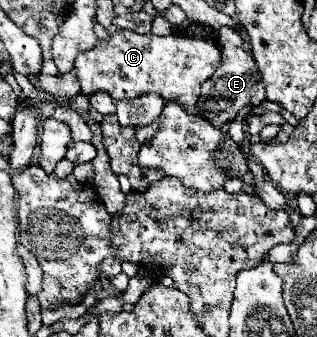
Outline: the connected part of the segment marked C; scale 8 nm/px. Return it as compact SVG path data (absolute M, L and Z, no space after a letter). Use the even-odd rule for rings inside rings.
M118 31L110 41L100 41L94 49L80 53L74 61L78 81L84 95L106 91L114 99L134 99L144 93L158 93L164 101L178 105L196 105L202 83L212 77L220 65L220 49L212 39L196 39L186 33L166 37L138 35L134 31Z

